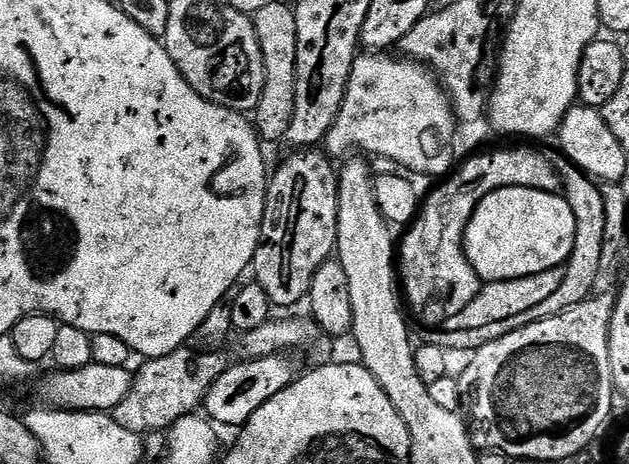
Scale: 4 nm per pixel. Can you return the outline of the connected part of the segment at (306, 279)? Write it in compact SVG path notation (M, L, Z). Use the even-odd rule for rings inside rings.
M297 151L292 154L294 157L289 157L277 170L272 170L271 176L267 181L265 190L265 214L263 215L263 223L261 224L261 244L257 246L257 254L253 257L251 273L254 273L256 284L263 287L263 291L267 291L269 301L275 307L281 305L297 305L306 300L309 296L309 288L315 279L315 271L319 271L319 267L324 261L330 260L334 256L337 248L337 173L330 158L321 151Z

